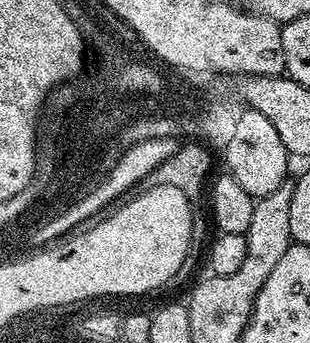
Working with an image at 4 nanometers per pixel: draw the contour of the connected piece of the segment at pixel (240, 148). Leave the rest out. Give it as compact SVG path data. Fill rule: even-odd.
M244 109L235 132L228 136L223 145L224 159L228 162L227 174L232 175L234 181L238 181L238 185L242 185L242 189L246 189L246 193L250 193L253 199L258 200L274 193L274 189L278 189L289 178L290 156L286 145L282 145L282 137L278 137L274 125L270 125L262 113Z

